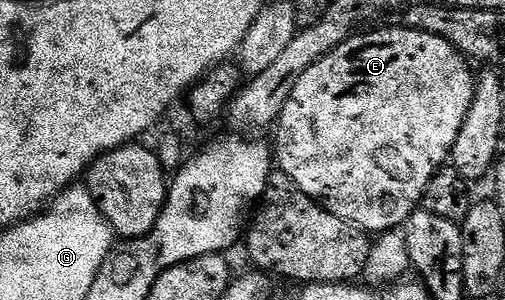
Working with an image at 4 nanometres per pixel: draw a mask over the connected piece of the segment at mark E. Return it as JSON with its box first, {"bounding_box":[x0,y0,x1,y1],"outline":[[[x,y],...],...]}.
{"bounding_box":[274,29,477,233],"outline":[[[376,29],[373,33],[357,32],[336,48],[330,51],[310,71],[303,73],[298,80],[290,99],[280,112],[280,120],[275,126],[274,159],[295,188],[300,189],[313,200],[319,201],[325,209],[347,221],[355,223],[365,232],[381,233],[390,229],[401,228],[409,218],[417,212],[423,202],[424,193],[428,189],[430,179],[439,168],[443,168],[451,156],[454,143],[457,142],[458,131],[462,131],[462,123],[466,123],[466,115],[470,111],[470,103],[476,94],[477,78],[472,77],[473,66],[469,58],[459,49],[454,48],[446,39],[433,33],[425,33],[423,29]]]}

